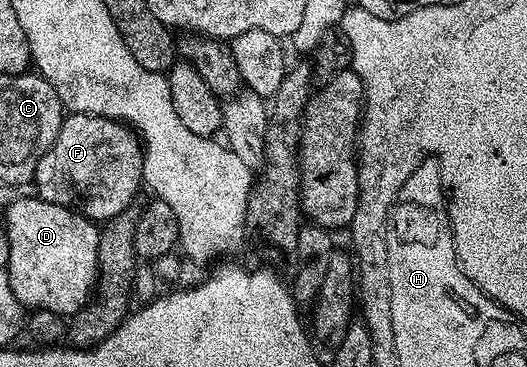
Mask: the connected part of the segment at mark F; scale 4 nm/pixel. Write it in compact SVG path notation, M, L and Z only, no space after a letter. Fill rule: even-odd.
M69 113L65 117L64 122L58 128L58 136L54 136L54 144L50 144L50 148L38 160L36 172L34 175L35 197L46 200L50 204L58 204L66 206L69 210L74 210L78 214L84 215L85 218L91 218L97 224L107 224L112 219L117 218L119 214L125 213L129 209L128 206L132 202L132 197L136 194L136 189L142 186L142 143L135 133L125 123L118 122L114 118L103 118L102 116L94 116L93 114L74 114Z

